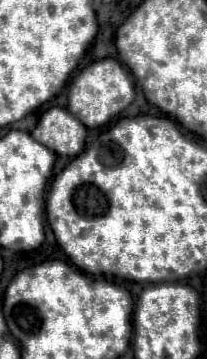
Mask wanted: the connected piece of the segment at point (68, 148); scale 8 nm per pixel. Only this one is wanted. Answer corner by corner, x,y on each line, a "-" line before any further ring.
54,106
42,114
38,126
30,134
52,152
74,158
84,150
86,126
66,108

